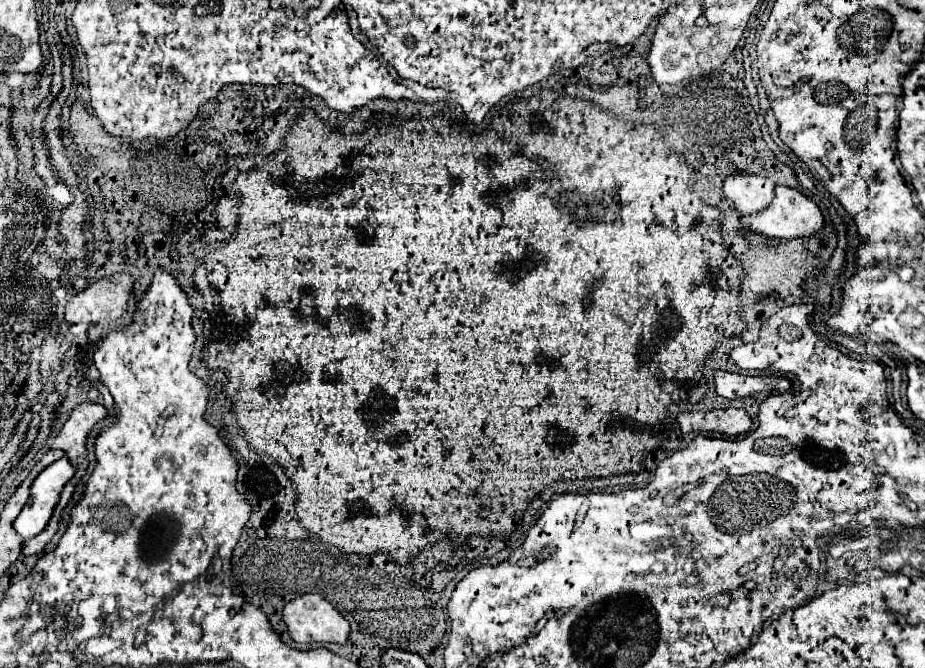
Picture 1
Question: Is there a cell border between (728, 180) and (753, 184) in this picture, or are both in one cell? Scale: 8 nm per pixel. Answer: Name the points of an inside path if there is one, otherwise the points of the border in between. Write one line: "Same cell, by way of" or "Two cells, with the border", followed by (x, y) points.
Same cell, by way of (751, 190)

